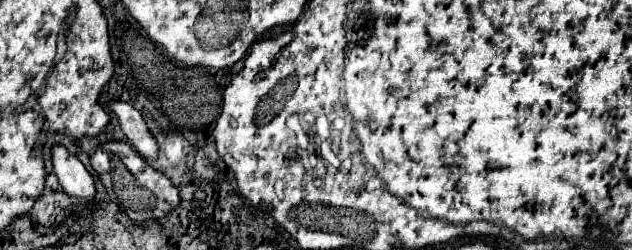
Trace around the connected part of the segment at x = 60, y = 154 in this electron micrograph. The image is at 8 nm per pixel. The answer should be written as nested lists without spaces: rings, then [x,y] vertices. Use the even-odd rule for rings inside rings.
[[[62,144],[52,146],[52,166],[54,174],[58,176],[60,186],[68,196],[92,200],[96,194],[92,174],[84,168],[84,164],[72,156]]]

